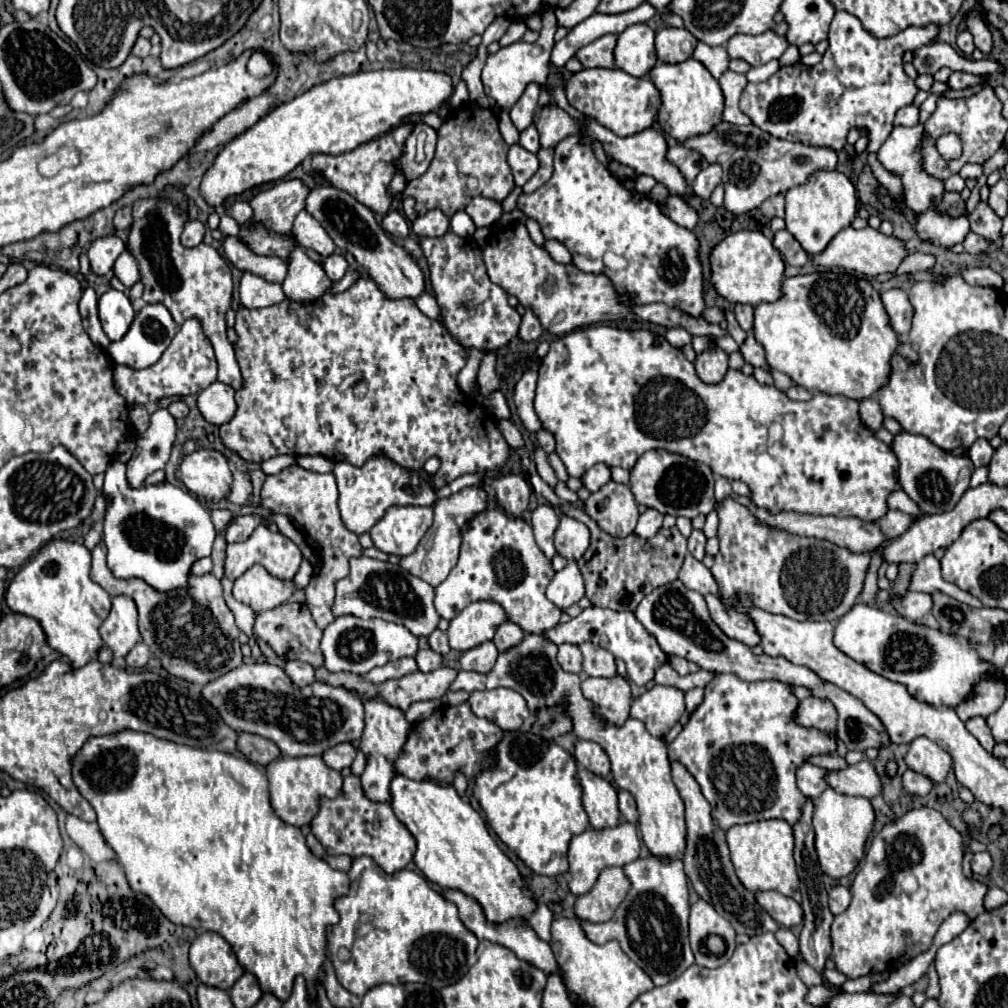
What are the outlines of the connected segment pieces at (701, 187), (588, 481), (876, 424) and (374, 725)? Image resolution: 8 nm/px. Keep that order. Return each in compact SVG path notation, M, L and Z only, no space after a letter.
M712 163L710 167L706 167L704 171L698 173L698 177L692 183L692 189L694 189L696 197L708 199L720 181L722 181L722 167L718 163Z
M598 463L594 465L592 469L588 469L584 475L582 475L582 481L584 481L584 487L590 489L590 491L598 491L602 485L606 485L610 481L610 467L604 465L604 463Z
M864 399L860 401L860 419L864 419L864 425L872 431L878 431L882 429L882 423L884 423L884 413L878 405L876 399Z
M372 699L372 701L364 703L364 709L366 709L366 727L364 727L364 735L360 739L360 751L366 753L366 769L360 775L362 791L366 793L368 799L372 799L376 803L390 803L392 801L390 783L398 775L394 769L394 763L400 757L402 747L408 739L410 723L404 719L404 713L400 709L388 707L388 703L384 703L382 699Z

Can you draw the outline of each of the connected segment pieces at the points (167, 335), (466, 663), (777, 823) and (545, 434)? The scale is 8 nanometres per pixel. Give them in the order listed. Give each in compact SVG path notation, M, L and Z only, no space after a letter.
M154 303L154 305L146 305L132 321L128 333L120 339L120 341L114 341L108 345L106 353L110 357L110 361L114 365L126 365L130 369L146 369L150 365L154 365L162 353L168 349L168 345L172 343L176 335L176 323L172 321L172 315L168 313L168 309L160 303Z
M492 641L482 643L480 647L468 649L462 657L460 657L460 667L464 671L476 671L476 673L490 673L494 663L498 657L498 649Z
M768 819L768 821L746 823L746 825L734 825L726 831L726 839L728 839L730 859L734 863L736 875L746 889L754 893L778 891L786 897L792 897L794 889L798 887L798 875L796 875L796 863L792 857L792 849L794 849L792 827L784 819Z
M540 429L538 431L538 445L550 455L550 453L554 453L556 451L556 441L554 441L554 435L550 433L550 431L546 431L546 429Z

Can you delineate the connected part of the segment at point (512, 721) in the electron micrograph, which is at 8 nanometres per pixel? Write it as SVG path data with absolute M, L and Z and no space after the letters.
M506 687L492 691L472 691L468 703L472 705L474 715L496 723L504 731L520 729L524 719L530 715L524 697Z

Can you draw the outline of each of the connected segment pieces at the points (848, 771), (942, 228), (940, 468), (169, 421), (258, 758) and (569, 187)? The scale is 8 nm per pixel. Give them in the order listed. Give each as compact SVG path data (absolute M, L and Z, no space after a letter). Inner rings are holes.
M862 759L856 765L848 765L846 769L828 771L824 779L834 791L844 795L860 795L872 799L880 793L880 777L868 759Z
M978 83L978 85L972 85L972 87L960 89L960 91L948 91L944 95L942 93L940 95L930 93L928 99L920 105L920 123L916 127L894 127L894 131L890 133L890 137L878 149L878 161L888 171L894 171L894 173L898 173L902 177L902 183L906 187L906 205L912 211L916 211L916 215L918 215L916 233L922 239L932 241L934 245L944 247L944 249L950 249L952 245L962 243L964 241L964 235L968 235L968 231L970 231L970 225L968 225L968 219L966 217L950 217L946 211L942 211L938 207L940 201L942 201L942 195L944 195L944 183L940 179L932 179L930 175L926 175L924 171L920 171L920 155L916 155L916 147L920 145L920 139L922 139L922 123L924 123L924 119L928 119L928 115L932 115L932 111L936 109L936 103L938 103L940 97L948 97L948 99L972 97L972 95L980 93L984 87L986 87L984 83Z
M900 433L894 437L892 451L898 457L898 479L902 489L908 493L912 501L922 509L924 515L938 515L938 513L948 513L956 507L960 501L962 493L970 487L970 475L974 471L974 465L968 457L958 457L952 455L922 435L912 435L912 433Z
M156 409L150 415L150 427L136 437L136 451L128 461L128 483L132 487L140 487L150 473L164 469L174 439L176 419L166 409Z
M238 733L238 749L246 755L248 761L260 767L266 767L268 763L282 757L280 749L270 739L252 733Z
M570 135L562 139L554 147L554 173L546 185L538 191L526 195L522 193L518 199L518 209L540 223L542 235L546 239L556 239L568 247L572 253L572 265L584 273L606 275L614 289L622 295L628 295L634 305L648 303L664 303L668 307L676 307L690 317L700 317L706 309L704 301L704 275L702 261L698 255L700 243L692 231L676 225L670 217L666 217L656 201L652 201L646 193L628 191L604 163L600 163L588 143L582 143L580 135ZM606 251L614 251L628 259L628 267L622 271L610 271L602 263L602 255Z

